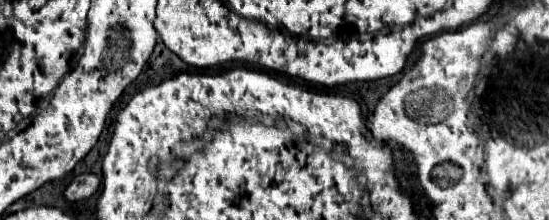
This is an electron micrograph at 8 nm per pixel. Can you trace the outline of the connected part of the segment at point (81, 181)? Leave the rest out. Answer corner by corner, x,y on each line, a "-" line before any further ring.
81,173
81,175
73,177
73,181
65,187
63,197
69,203
75,203
75,201
91,197
97,191
97,187
99,187
99,177
97,175
93,175
93,173

